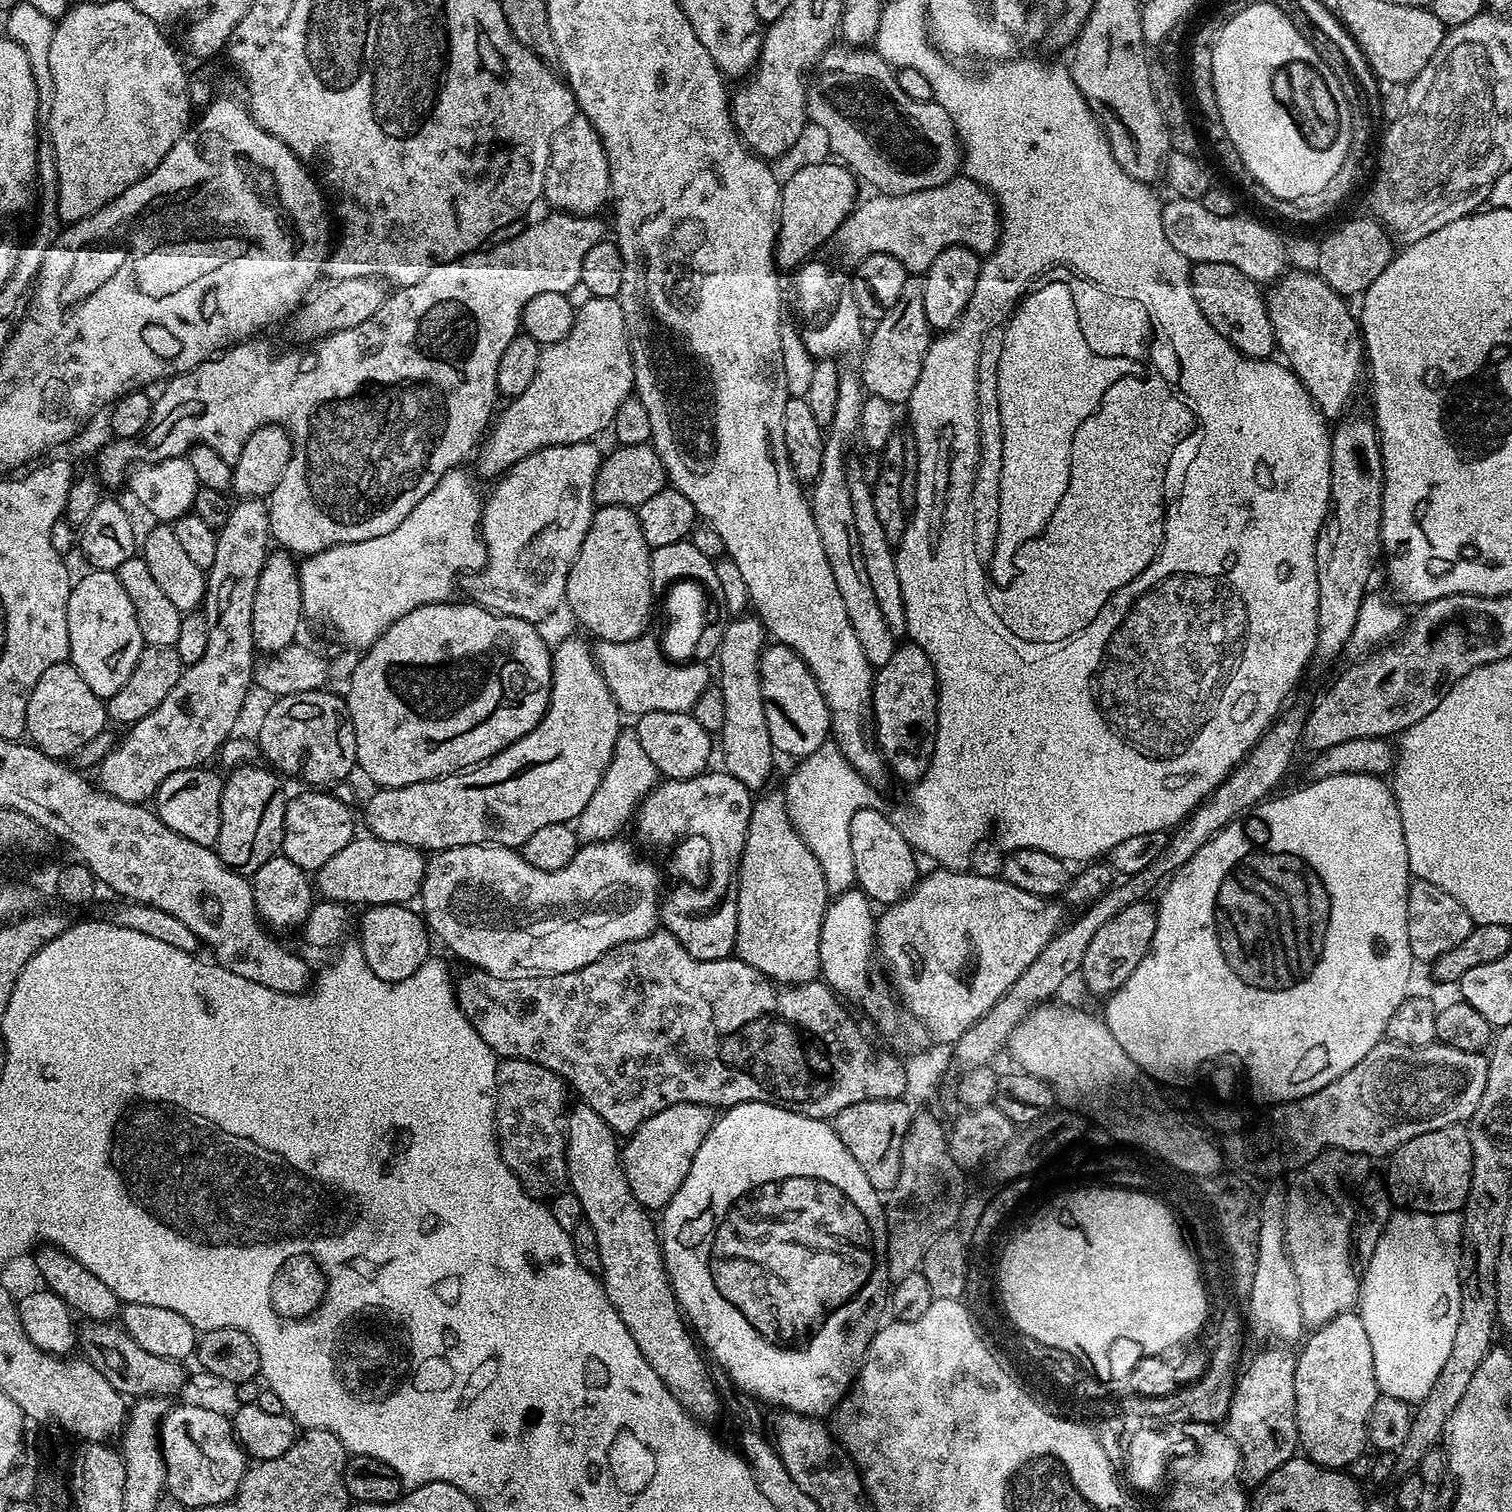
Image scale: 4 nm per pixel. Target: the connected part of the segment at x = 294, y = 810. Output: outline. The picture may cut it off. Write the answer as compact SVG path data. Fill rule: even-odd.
M304 790L296 797L291 797L286 806L284 819L284 837L280 843L282 854L294 862L294 866L302 866L302 870L309 874L315 872L330 862L342 846L349 844L357 835L356 824L352 821L352 812L344 803L328 790Z

